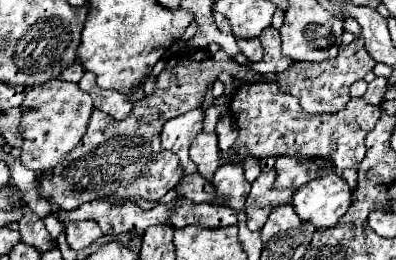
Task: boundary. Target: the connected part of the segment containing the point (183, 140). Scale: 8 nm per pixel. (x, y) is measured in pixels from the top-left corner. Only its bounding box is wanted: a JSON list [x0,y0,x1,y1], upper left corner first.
[161,107,203,179]

